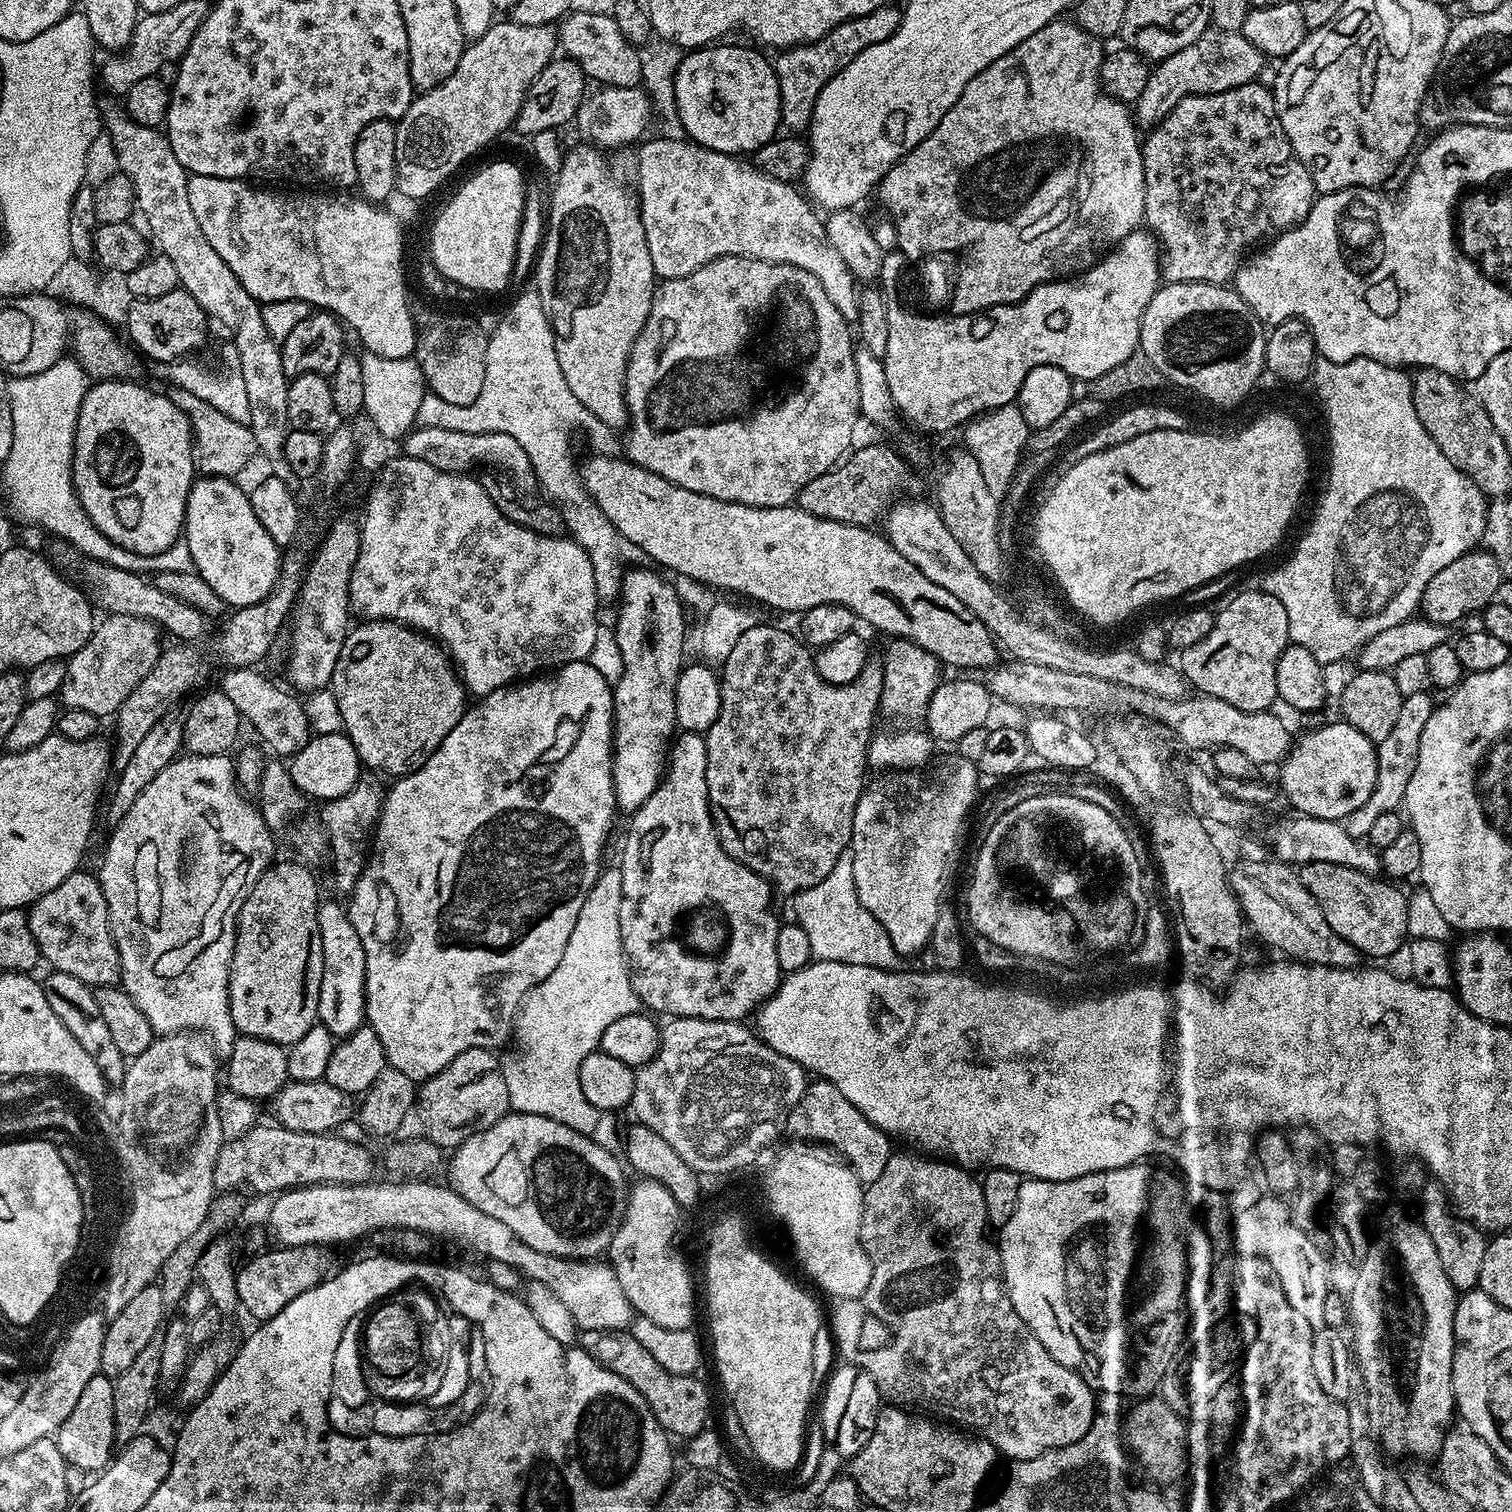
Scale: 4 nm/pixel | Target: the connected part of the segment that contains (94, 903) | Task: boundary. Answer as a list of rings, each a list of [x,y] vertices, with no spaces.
[[[84,871],[72,872],[70,878],[66,878],[66,882],[58,882],[58,886],[50,890],[50,894],[42,894],[42,898],[38,898],[27,909],[30,932],[34,934],[43,963],[45,965],[48,963],[49,969],[62,974],[71,974],[93,989],[116,986],[120,984],[120,959],[108,921],[108,903],[99,879],[93,873],[91,876]]]

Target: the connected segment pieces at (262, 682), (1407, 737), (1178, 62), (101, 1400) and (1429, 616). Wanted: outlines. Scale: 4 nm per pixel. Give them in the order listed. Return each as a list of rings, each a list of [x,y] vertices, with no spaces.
[[[255,667],[228,668],[218,684],[219,691],[224,692],[226,698],[234,702],[234,706],[238,706],[241,717],[247,723],[248,720],[252,723],[253,730],[260,735],[261,742],[272,751],[273,757],[291,758],[304,748],[312,737],[303,701],[293,693],[288,694],[287,687],[284,689],[271,684],[262,673],[256,671],[260,670]]]
[[[1428,692],[1404,697],[1398,722],[1394,722],[1394,728],[1390,730],[1390,734],[1386,734],[1386,738],[1376,749],[1378,758],[1376,789],[1366,802],[1362,802],[1362,806],[1358,806],[1358,810],[1354,810],[1354,814],[1348,816],[1346,821],[1347,830],[1351,836],[1367,837],[1370,826],[1379,815],[1395,812],[1403,805],[1406,782],[1410,782],[1410,774],[1414,774],[1414,766],[1418,762],[1418,746],[1422,742],[1422,730],[1426,728],[1426,722],[1434,707],[1434,701],[1430,697]]]
[[[1209,30],[1203,32],[1186,50],[1178,50],[1178,54],[1170,54],[1170,58],[1159,61],[1149,71],[1146,90],[1134,101],[1134,119],[1141,129],[1151,130],[1159,124],[1182,98],[1201,96],[1202,94],[1218,94],[1226,90],[1240,88],[1251,84],[1264,68],[1266,57],[1239,32],[1218,32]]]
[[[97,1374],[86,1382],[86,1390],[78,1398],[74,1410],[70,1410],[70,1418],[62,1422],[55,1437],[58,1450],[69,1469],[96,1474],[108,1467],[116,1443],[114,1434],[114,1386],[112,1380],[103,1374]]]
[[[1473,550],[1462,558],[1454,558],[1446,570],[1438,570],[1434,578],[1430,578],[1430,586],[1426,586],[1423,598],[1420,599],[1419,611],[1423,619],[1453,626],[1463,616],[1471,612],[1483,613],[1489,604],[1495,601],[1498,594],[1498,586],[1506,579],[1504,572],[1498,566],[1498,562],[1486,550]]]

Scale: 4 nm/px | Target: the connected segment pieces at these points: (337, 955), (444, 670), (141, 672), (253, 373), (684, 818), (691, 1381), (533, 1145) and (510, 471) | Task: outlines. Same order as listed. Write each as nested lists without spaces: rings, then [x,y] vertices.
[[[325,899],[318,910],[318,930],[322,934],[322,986],[318,994],[319,1023],[326,1026],[333,1038],[343,1038],[358,1030],[364,1019],[364,978],[366,954],[362,950],[362,938],[350,922],[348,909],[343,903]]]
[[[364,620],[349,631],[342,654],[338,654],[338,666],[334,666],[330,687],[338,698],[338,710],[344,723],[342,731],[354,746],[361,765],[385,772],[388,778],[417,772],[430,754],[438,750],[442,738],[458,726],[466,711],[466,689],[451,656],[432,637],[393,620]]]
[[[133,616],[103,617],[105,620],[95,625],[92,637],[74,655],[67,657],[68,678],[58,693],[64,708],[90,710],[90,714],[101,718],[115,717],[122,702],[150,674],[154,662],[158,662],[162,643],[156,637],[157,625]]]
[[[101,99],[98,104],[102,113],[102,128],[113,140],[117,152],[117,166],[126,178],[130,178],[136,194],[136,208],[148,223],[151,239],[156,239],[159,255],[174,262],[180,287],[191,294],[194,302],[202,306],[205,316],[216,320],[229,332],[230,342],[237,348],[242,366],[242,381],[246,382],[247,400],[250,401],[250,422],[257,453],[265,456],[272,464],[280,464],[278,475],[281,480],[293,481],[295,469],[284,458],[286,438],[290,431],[284,419],[284,400],[288,393],[290,378],[282,366],[280,344],[266,330],[264,309],[238,282],[234,270],[218,258],[218,250],[206,242],[202,226],[194,219],[190,207],[188,177],[190,173],[178,162],[167,135],[160,128],[142,126],[128,116],[123,103]]]
[[[683,730],[675,733],[670,745],[670,751],[666,757],[666,771],[660,784],[642,802],[642,806],[631,813],[628,824],[628,837],[624,840],[624,853],[620,856],[618,867],[622,874],[622,910],[618,910],[618,926],[621,930],[624,957],[628,960],[628,973],[630,982],[634,986],[634,994],[638,994],[641,1005],[653,1013],[665,1012],[665,1017],[693,1016],[703,1020],[735,1020],[743,1021],[751,1017],[759,1009],[765,1000],[772,997],[780,987],[782,973],[778,966],[778,930],[781,921],[776,920],[772,913],[772,896],[774,889],[767,880],[754,874],[742,862],[730,858],[726,850],[722,850],[720,838],[716,835],[714,823],[713,805],[708,803],[708,791],[706,790],[706,742],[699,732],[686,732]]]
[[[583,1330],[579,1333],[578,1344],[586,1354],[590,1354],[590,1358],[606,1366],[606,1370],[614,1370],[618,1378],[626,1378],[626,1382],[630,1382],[634,1390],[644,1395],[654,1418],[658,1418],[665,1432],[673,1437],[691,1438],[709,1427],[708,1411],[712,1408],[712,1400],[708,1397],[707,1386],[696,1380],[695,1375],[670,1374],[666,1366],[658,1366],[654,1354],[650,1354],[650,1350],[642,1346],[642,1342],[633,1338],[631,1331]]]
[[[509,1111],[509,1116],[500,1116],[493,1124],[488,1124],[485,1128],[477,1127],[473,1136],[468,1136],[456,1148],[456,1153],[452,1156],[452,1161],[448,1164],[448,1180],[450,1187],[458,1193],[466,1202],[473,1204],[482,1212],[488,1214],[490,1218],[496,1218],[498,1222],[508,1226],[510,1230],[524,1243],[542,1254],[554,1254],[562,1256],[565,1260],[595,1260],[603,1257],[608,1251],[608,1244],[612,1240],[613,1225],[604,1224],[604,1219],[608,1216],[608,1188],[596,1176],[588,1173],[588,1168],[584,1164],[579,1164],[576,1160],[571,1160],[562,1149],[556,1144],[548,1141],[548,1132],[545,1121],[535,1116],[528,1115],[527,1112]]]
[[[428,422],[417,426],[403,437],[403,455],[418,458],[418,462],[430,462],[434,470],[443,472],[458,472],[468,474],[473,471],[475,464],[481,464],[493,473],[505,472],[524,492],[536,492],[538,485],[536,475],[530,466],[530,458],[526,458],[526,450],[518,446],[515,438],[501,432],[467,432],[466,430],[442,430],[442,426]]]

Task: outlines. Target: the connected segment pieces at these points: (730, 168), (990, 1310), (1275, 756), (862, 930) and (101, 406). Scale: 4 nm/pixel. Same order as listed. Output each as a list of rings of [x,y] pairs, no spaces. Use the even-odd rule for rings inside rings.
[[[687,138],[679,139],[645,139],[635,149],[634,192],[640,201],[640,217],[646,230],[646,246],[650,246],[650,262],[654,262],[657,277],[661,281],[682,278],[686,274],[694,274],[694,270],[723,256],[745,256],[775,264],[798,266],[814,274],[814,278],[822,282],[826,298],[830,298],[830,302],[838,306],[845,320],[855,322],[860,301],[857,278],[850,266],[846,266],[846,262],[842,260],[842,254],[838,254],[834,245],[828,242],[824,220],[815,216],[817,213],[806,199],[805,193],[796,184],[787,184],[766,174],[756,167],[755,163],[743,164],[743,159],[693,144]]]
[[[897,1151],[886,1162],[886,1168],[882,1170],[882,1174],[878,1174],[878,1178],[874,1178],[874,1182],[864,1188],[860,1241],[872,1263],[872,1273],[870,1286],[866,1286],[861,1296],[855,1296],[853,1300],[840,1300],[837,1303],[836,1344],[840,1347],[841,1354],[845,1356],[843,1359],[853,1364],[855,1368],[859,1368],[860,1371],[870,1374],[870,1378],[874,1378],[878,1386],[881,1397],[889,1405],[899,1406],[905,1410],[919,1410],[921,1413],[943,1418],[953,1425],[963,1426],[968,1430],[978,1430],[983,1439],[989,1440],[995,1446],[1001,1457],[1009,1456],[1009,1461],[1029,1460],[1035,1456],[1041,1456],[1047,1448],[1061,1448],[1068,1446],[1070,1442],[1081,1440],[1097,1415],[1097,1393],[1081,1378],[1079,1372],[1062,1366],[1062,1362],[1054,1359],[1046,1350],[1046,1346],[1042,1346],[1042,1342],[1034,1338],[1026,1322],[1018,1318],[1018,1310],[1014,1310],[1008,1291],[1004,1289],[1000,1271],[1000,1249],[993,1241],[991,1244],[987,1234],[984,1233],[986,1217],[980,1180],[972,1177],[975,1175],[971,1171],[961,1168],[955,1162],[929,1158],[924,1154],[916,1155],[920,1156],[911,1156],[908,1152]]]
[[[1009,659],[1007,663],[1000,662],[987,669],[983,673],[982,683],[997,701],[1005,700],[1006,703],[1017,704],[1020,708],[1055,710],[1060,714],[1100,712],[1103,708],[1125,708],[1128,714],[1147,718],[1161,729],[1172,731],[1188,748],[1240,750],[1259,766],[1279,765],[1294,743],[1293,733],[1288,733],[1287,726],[1272,710],[1243,712],[1238,710],[1238,706],[1230,706],[1230,702],[1222,702],[1222,698],[1203,694],[1185,694],[1181,700],[1158,698],[1158,694],[1150,694],[1146,690],[1134,690],[1134,686],[1106,682],[1106,678],[1092,678],[1090,674],[1070,674],[1066,670],[1050,670],[1050,666],[1037,666],[1035,662],[1021,660]]]
[[[851,851],[840,855],[838,862],[834,862],[834,870],[830,870],[830,874],[822,878],[822,882],[797,892],[791,904],[796,911],[795,923],[800,924],[810,937],[810,950],[816,960],[846,962],[854,966],[885,970],[901,967],[902,958],[898,950],[894,950],[890,934],[886,934],[878,918],[874,918],[874,914],[870,914],[870,910],[866,910],[866,906],[858,902],[858,894],[854,890],[854,862]]]
[[[101,380],[89,387],[88,393],[82,398],[82,406],[78,410],[78,422],[74,434],[74,458],[72,459],[72,481],[74,490],[82,502],[82,510],[94,522],[94,526],[102,532],[110,542],[130,550],[135,556],[157,556],[162,550],[170,550],[181,539],[184,530],[186,502],[194,483],[194,439],[191,422],[178,406],[170,402],[163,391],[151,392],[143,388],[143,383],[130,380]]]

